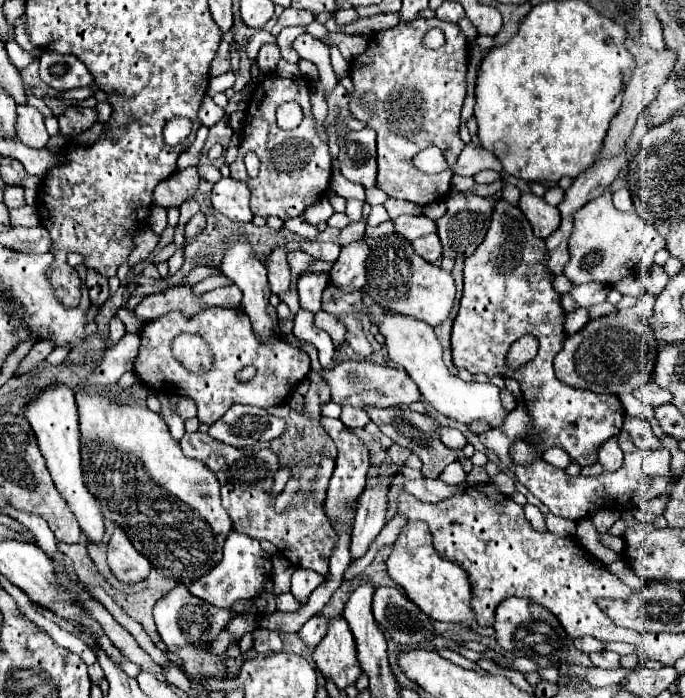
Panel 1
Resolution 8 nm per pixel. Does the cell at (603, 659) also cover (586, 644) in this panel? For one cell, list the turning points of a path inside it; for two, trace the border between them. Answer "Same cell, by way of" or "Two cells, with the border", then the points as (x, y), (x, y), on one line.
Two cells, with the border (588, 654), (591, 654), (592, 652), (599, 652), (605, 649)

